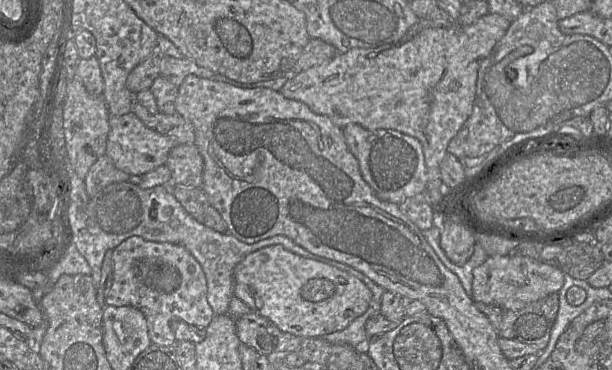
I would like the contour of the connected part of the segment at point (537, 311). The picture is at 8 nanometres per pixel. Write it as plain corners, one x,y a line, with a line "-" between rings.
552,293
534,301
520,310
509,310
482,302
474,302
475,307
485,314
492,323
499,337
512,339
521,343
536,345
544,350
549,342
559,310
559,294

